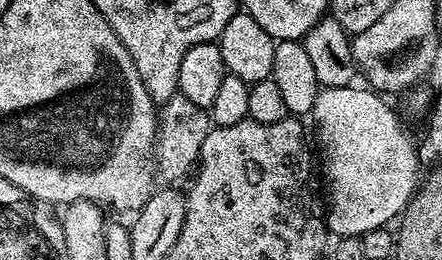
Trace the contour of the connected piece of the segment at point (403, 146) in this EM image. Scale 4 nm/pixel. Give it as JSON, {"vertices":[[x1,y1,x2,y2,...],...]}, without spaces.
{"vertices":[[354,85,322,87,309,115,315,121,331,201,325,206,325,221,336,239,362,239,365,232,394,223,421,185,419,154,390,101,370,88,355,89]]}

